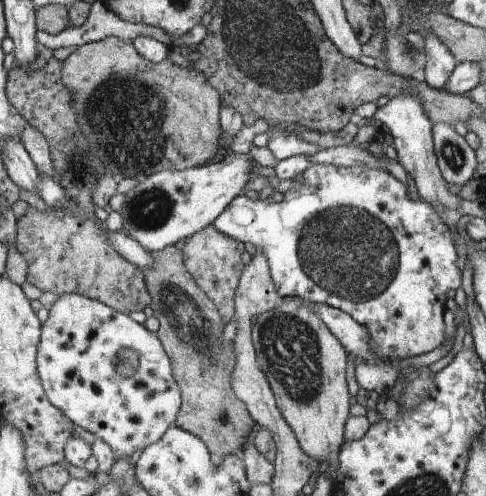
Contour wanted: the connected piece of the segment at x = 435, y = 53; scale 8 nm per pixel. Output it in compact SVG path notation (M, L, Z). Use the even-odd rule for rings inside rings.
M421 34L421 36L424 38L424 51L426 52L422 79L429 88L443 91L449 75L457 66L457 62L438 38L429 34Z

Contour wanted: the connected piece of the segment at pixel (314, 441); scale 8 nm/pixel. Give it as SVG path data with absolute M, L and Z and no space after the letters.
M282 297L275 308L270 308L257 318L253 328L258 363L270 380L280 411L284 414L301 448L313 459L330 458L327 472L334 480L340 461L340 450L346 441L346 425L350 417L351 394L347 384L348 350L325 324L324 318L315 310L313 301L296 297Z

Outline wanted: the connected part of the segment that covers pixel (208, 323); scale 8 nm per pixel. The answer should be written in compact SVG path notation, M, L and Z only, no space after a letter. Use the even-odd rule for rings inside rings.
M171 245L160 251L153 251L151 254L154 265L143 271L148 292L152 295L151 307L154 310L154 316L160 322L158 337L170 354L174 377L182 390L182 407L177 424L201 437L207 443L214 463L220 465L230 454L241 454L246 447L246 440L258 428L257 422L248 411L248 406L239 398L232 385L232 372L236 368L234 342L223 344L219 341L221 330L226 322L220 315L217 305L188 271L182 245Z

